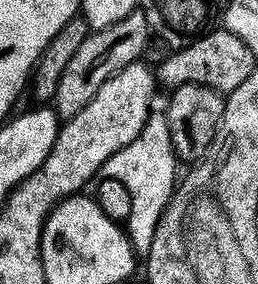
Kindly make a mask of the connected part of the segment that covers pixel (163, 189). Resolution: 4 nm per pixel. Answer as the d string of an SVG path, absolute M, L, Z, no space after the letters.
M159 110L149 113L146 126L139 132L138 138L123 147L100 168L101 179L114 178L130 193L131 208L126 221L128 239L139 257L147 257L150 244L154 240L157 222L175 191L176 164L178 158L170 142L170 130L167 115Z

